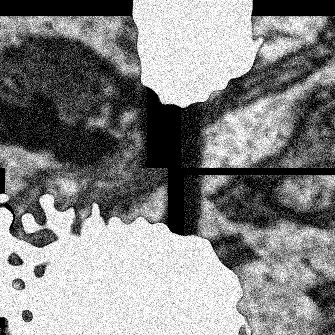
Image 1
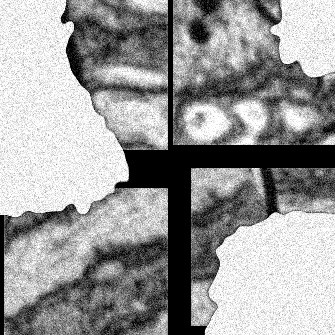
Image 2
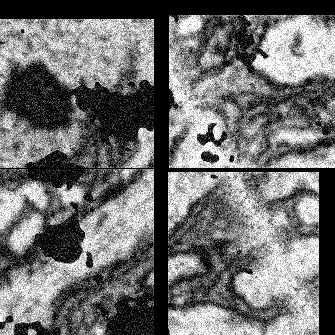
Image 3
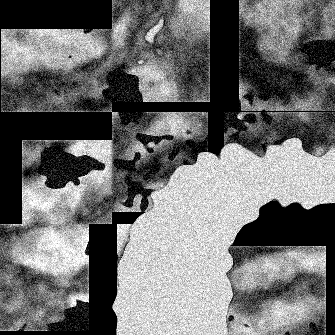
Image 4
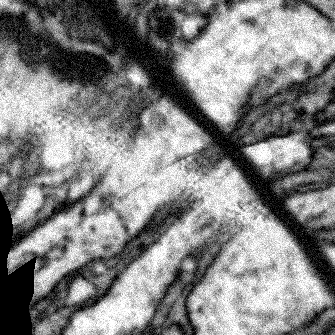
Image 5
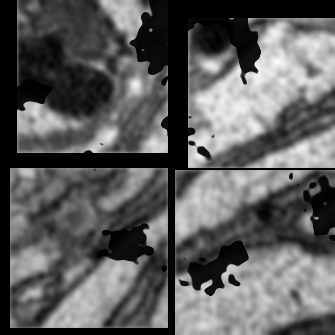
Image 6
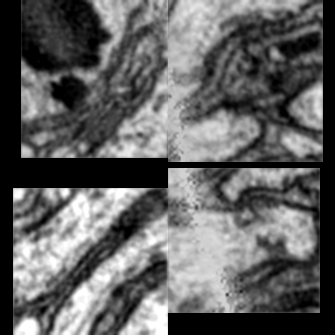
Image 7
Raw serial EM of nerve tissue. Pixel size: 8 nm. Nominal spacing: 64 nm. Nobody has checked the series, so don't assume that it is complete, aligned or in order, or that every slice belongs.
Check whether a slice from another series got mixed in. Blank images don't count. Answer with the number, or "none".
none

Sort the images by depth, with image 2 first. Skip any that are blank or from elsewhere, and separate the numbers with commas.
2, 3, 4, 7, 5, 1, 6

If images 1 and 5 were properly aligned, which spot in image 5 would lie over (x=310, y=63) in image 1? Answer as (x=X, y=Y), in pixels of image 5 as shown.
(x=310, y=98)

